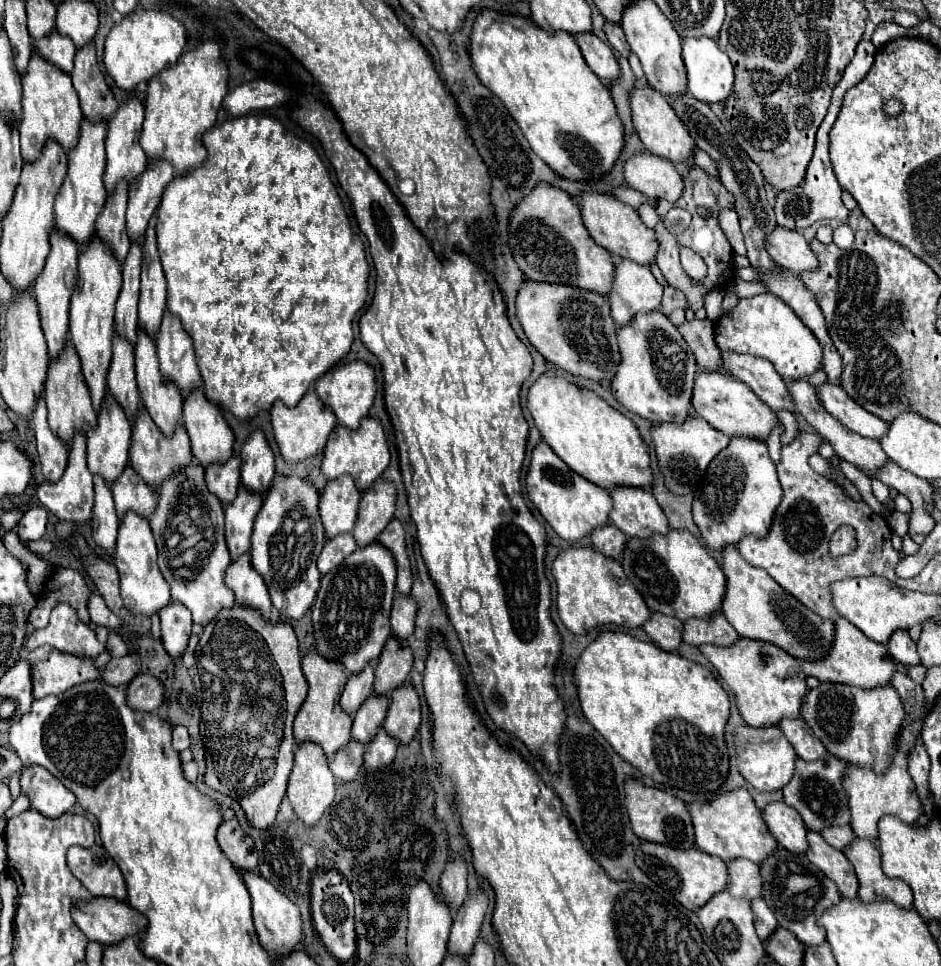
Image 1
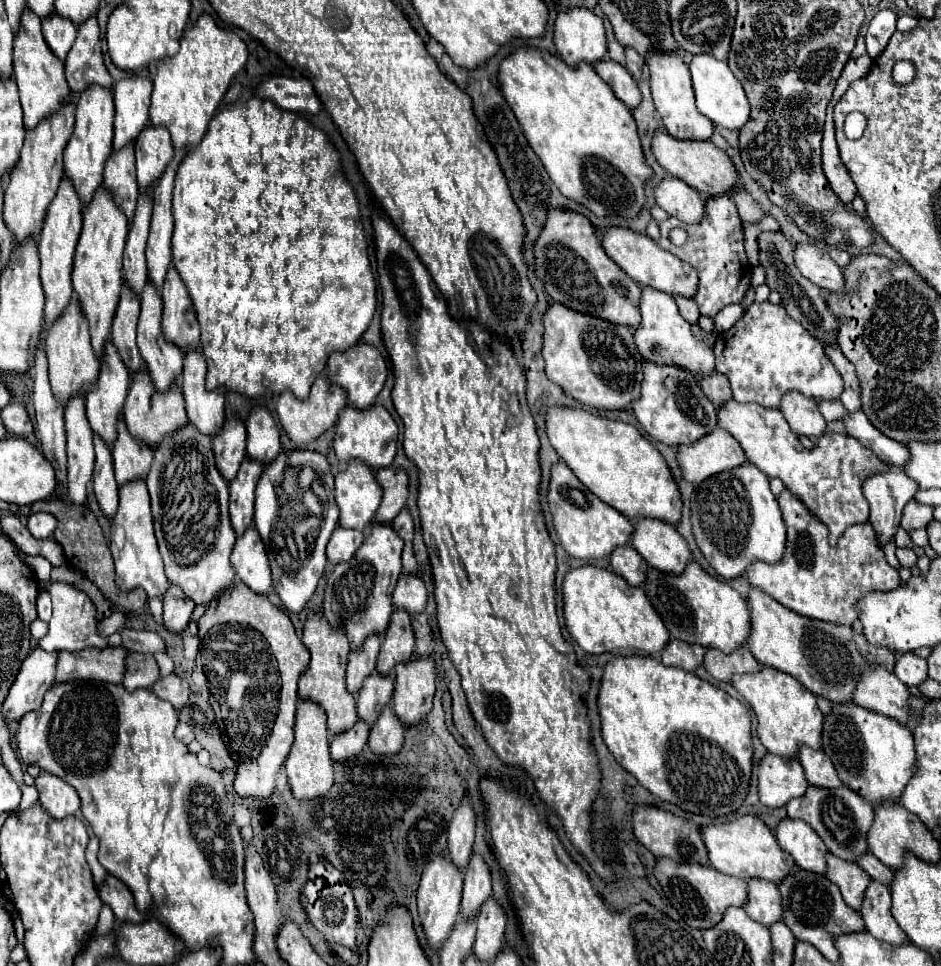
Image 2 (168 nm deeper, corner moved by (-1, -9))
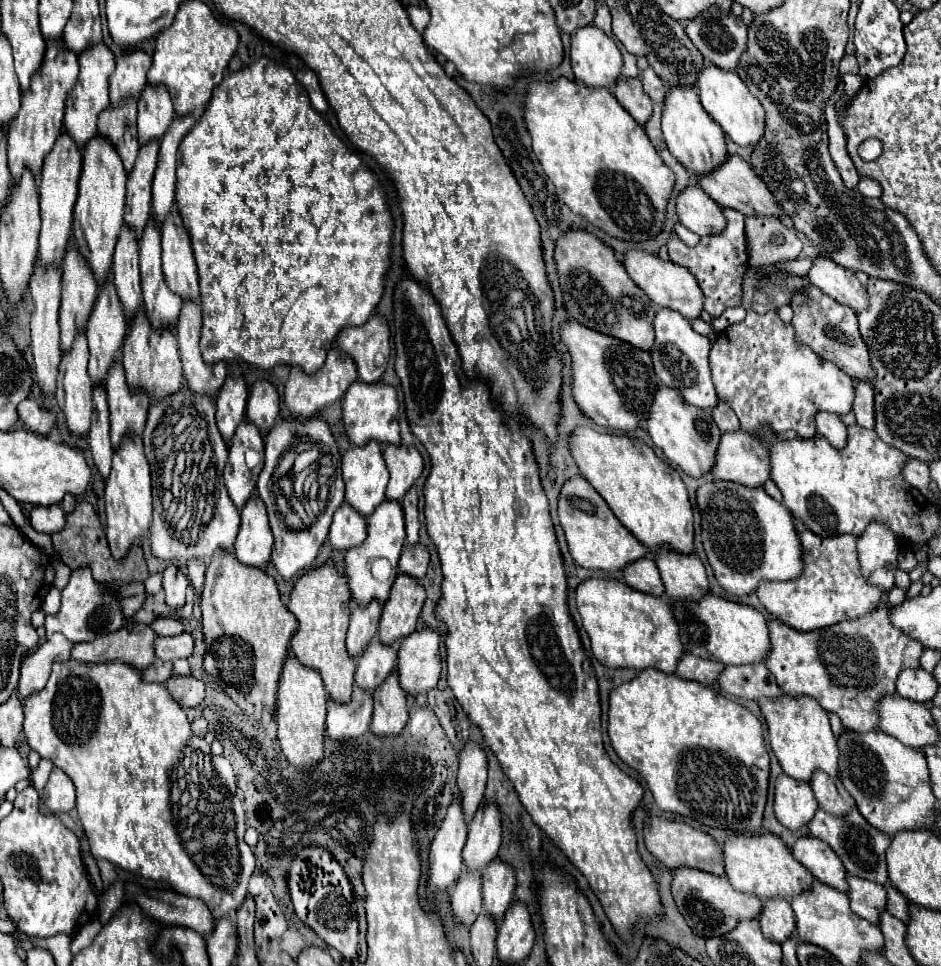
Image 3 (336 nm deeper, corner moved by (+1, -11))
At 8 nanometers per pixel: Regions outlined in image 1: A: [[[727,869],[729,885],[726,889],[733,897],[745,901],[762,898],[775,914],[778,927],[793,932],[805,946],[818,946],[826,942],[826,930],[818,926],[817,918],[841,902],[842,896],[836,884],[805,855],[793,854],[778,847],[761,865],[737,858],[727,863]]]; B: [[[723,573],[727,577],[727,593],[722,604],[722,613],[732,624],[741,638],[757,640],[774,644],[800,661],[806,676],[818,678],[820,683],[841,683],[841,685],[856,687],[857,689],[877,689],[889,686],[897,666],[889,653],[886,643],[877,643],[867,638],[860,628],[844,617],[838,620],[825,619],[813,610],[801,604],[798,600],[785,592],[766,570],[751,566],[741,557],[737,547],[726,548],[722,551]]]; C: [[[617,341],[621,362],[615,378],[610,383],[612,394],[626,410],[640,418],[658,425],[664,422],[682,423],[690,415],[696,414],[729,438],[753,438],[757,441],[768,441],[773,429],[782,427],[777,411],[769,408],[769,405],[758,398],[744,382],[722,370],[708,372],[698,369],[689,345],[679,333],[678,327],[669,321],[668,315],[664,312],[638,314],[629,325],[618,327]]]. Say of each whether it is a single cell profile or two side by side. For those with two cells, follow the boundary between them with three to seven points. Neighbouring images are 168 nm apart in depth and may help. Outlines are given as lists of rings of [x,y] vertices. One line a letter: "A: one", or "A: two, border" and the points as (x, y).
A: two, border (760, 865), (762, 881), (762, 897)
B: two, border (835, 621), (834, 639), (825, 657), (816, 661), (800, 661)
C: two, border (698, 369), (693, 380), (691, 396), (691, 410), (693, 413)

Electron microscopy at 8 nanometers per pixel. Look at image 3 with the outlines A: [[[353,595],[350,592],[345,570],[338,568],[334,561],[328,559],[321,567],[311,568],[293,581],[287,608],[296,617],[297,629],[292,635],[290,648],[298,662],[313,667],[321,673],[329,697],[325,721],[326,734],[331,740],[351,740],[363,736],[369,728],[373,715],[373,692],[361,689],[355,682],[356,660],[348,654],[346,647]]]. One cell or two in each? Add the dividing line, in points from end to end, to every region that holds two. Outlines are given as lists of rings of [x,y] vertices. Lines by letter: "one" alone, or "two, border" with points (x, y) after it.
A: two, border (355, 682), (352, 685), (350, 697), (346, 702), (329, 699)

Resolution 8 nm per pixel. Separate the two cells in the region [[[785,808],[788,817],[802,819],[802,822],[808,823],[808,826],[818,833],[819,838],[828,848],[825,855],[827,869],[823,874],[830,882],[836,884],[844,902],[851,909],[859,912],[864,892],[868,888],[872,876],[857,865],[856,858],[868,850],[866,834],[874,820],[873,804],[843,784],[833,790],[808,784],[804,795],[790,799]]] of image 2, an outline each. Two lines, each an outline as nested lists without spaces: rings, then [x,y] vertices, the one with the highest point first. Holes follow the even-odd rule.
[[[808,784],[804,795],[790,799],[785,808],[788,817],[808,823],[808,826],[818,833],[828,852],[839,859],[853,862],[861,853],[867,852],[866,834],[874,820],[873,804],[850,787],[842,784],[831,790]]]
[[[830,852],[826,853],[825,861],[827,865],[827,869],[823,873],[825,877],[836,884],[842,898],[844,898],[844,902],[851,909],[859,912],[863,903],[864,892],[868,888],[872,876],[862,870],[856,861],[851,862],[839,859]]]

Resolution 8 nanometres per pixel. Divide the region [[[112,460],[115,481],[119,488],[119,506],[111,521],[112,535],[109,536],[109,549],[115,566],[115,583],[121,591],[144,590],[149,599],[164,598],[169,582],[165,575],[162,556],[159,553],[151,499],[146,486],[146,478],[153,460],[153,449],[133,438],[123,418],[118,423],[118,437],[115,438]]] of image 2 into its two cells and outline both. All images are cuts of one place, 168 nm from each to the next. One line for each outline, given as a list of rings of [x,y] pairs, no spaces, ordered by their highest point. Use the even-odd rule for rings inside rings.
[[[123,418],[118,423],[118,437],[115,438],[111,452],[118,488],[138,480],[146,482],[153,460],[153,449],[130,435]]]
[[[138,480],[119,487],[119,506],[113,516],[112,535],[108,542],[115,566],[116,586],[121,591],[144,590],[149,599],[164,598],[169,582],[154,532],[146,482]]]

